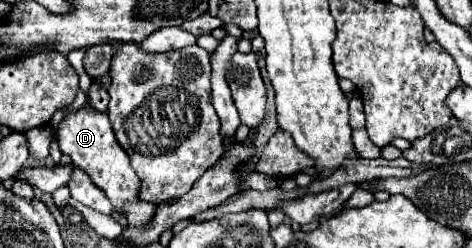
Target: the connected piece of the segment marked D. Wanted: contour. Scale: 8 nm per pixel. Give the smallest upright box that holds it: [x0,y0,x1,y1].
[56,107,140,213]

